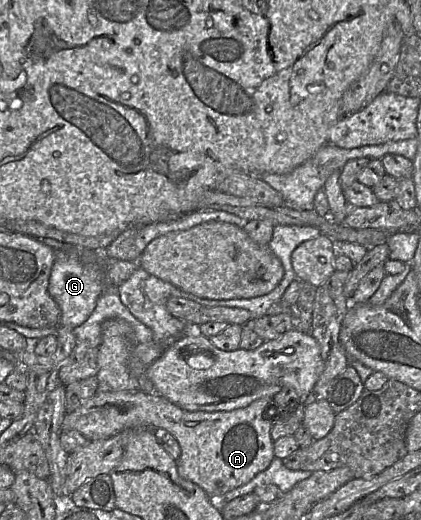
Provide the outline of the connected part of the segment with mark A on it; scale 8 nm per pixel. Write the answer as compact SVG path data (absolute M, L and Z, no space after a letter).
M108 319L101 327L102 341L98 347L98 372L96 378L99 390L76 410L65 413L62 419L62 430L75 430L88 440L100 440L113 436L121 431L135 428L164 429L177 440L181 454L176 462L180 477L201 487L206 494L216 501L265 470L275 458L273 440L270 431L273 422L265 416L265 410L272 405L272 397L264 397L253 401L244 408L232 411L187 411L156 393L145 393L137 390L137 380L129 369L132 349L135 345L132 328L120 319Z

